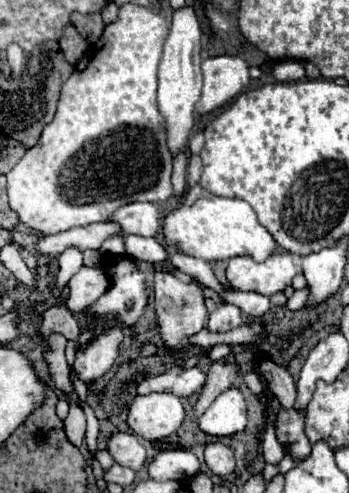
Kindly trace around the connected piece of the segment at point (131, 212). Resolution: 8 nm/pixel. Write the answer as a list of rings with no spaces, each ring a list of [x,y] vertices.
[[[130,203],[120,207],[112,221],[122,225],[124,235],[154,237],[160,231],[160,209],[154,203]]]

